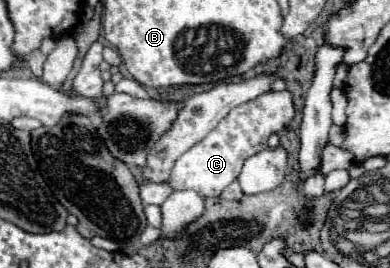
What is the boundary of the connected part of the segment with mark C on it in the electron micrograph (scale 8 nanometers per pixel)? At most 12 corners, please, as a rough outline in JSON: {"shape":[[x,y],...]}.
{"shape":[[288,90],[230,110],[170,174],[218,196],[294,118]]}

